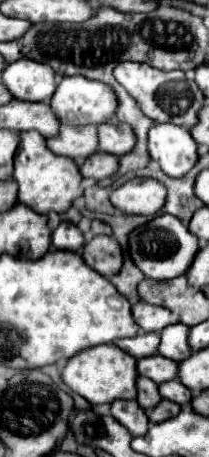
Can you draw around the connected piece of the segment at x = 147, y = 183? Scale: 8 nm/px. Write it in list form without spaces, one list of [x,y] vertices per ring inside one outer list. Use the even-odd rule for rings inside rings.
[[[132,179],[112,191],[112,205],[126,215],[154,217],[166,201],[166,189],[156,179]]]

